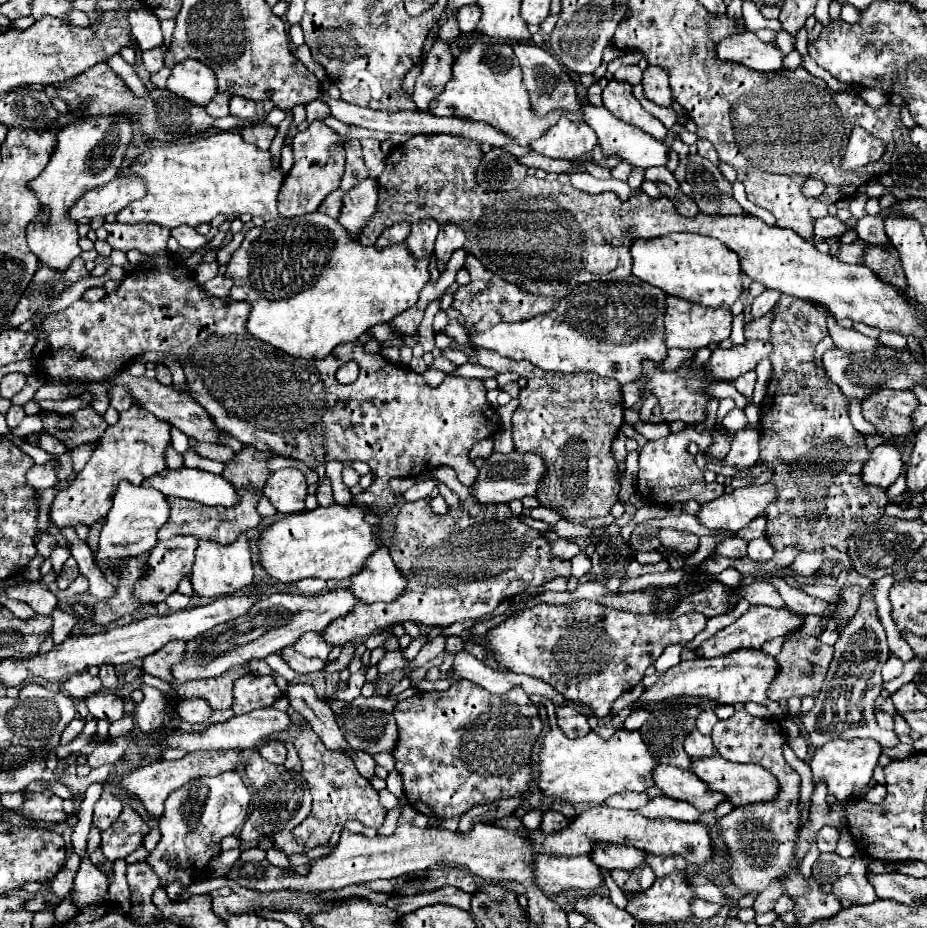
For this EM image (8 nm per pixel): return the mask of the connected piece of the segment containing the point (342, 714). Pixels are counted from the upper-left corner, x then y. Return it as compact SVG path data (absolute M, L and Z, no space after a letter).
M358 696L352 702L332 702L330 708L336 716L336 722L352 750L362 750L366 754L376 752L392 752L392 742L396 742L396 722L392 722L392 706L396 706L400 698L386 698L386 696Z

